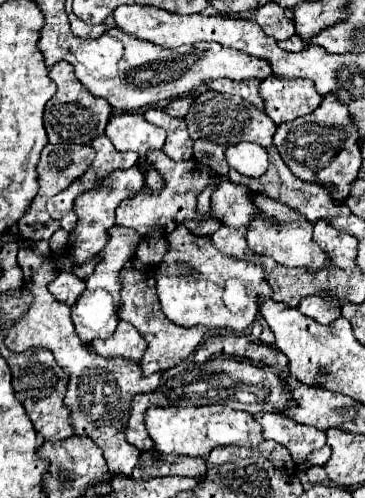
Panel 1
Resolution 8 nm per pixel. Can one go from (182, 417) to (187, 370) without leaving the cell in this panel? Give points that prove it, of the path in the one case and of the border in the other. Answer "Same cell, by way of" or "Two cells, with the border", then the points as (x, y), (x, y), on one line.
Two cells, with the border (155, 446), (154, 440), (149, 436), (145, 426), (145, 414), (151, 406), (159, 405), (163, 408), (206, 406), (207, 404), (222, 404), (223, 406)

